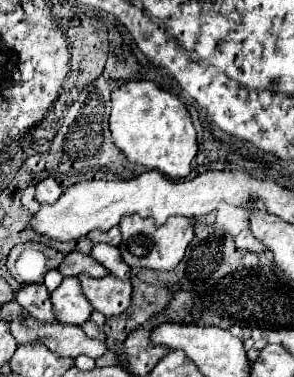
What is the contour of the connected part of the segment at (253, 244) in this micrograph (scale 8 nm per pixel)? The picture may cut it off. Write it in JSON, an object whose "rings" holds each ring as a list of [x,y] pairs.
{"rings":[[[249,228],[241,230],[235,236],[235,246],[237,248],[243,248],[243,250],[249,250],[249,252],[263,252],[265,250],[265,246],[257,238],[253,238],[253,232]]]}

